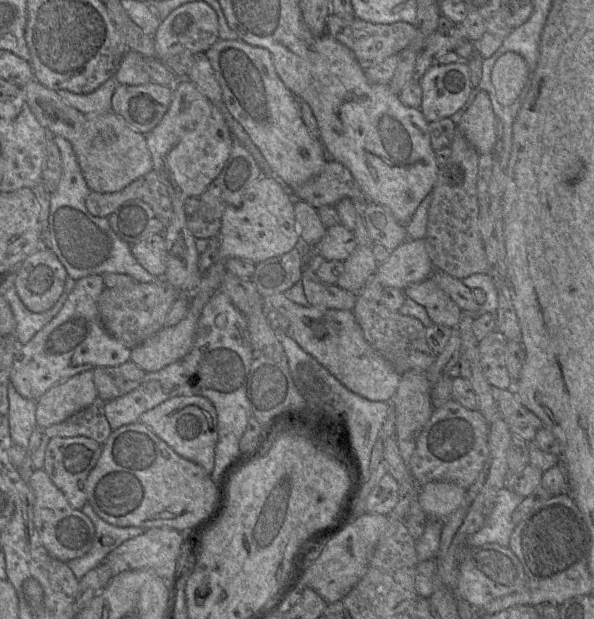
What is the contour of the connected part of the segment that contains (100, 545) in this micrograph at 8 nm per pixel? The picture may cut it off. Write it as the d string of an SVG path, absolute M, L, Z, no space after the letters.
M86 502L81 511L90 518L95 527L95 537L90 550L82 557L67 562L74 575L80 580L87 572L100 565L109 553L123 542L143 534L147 529L118 527L100 518Z

